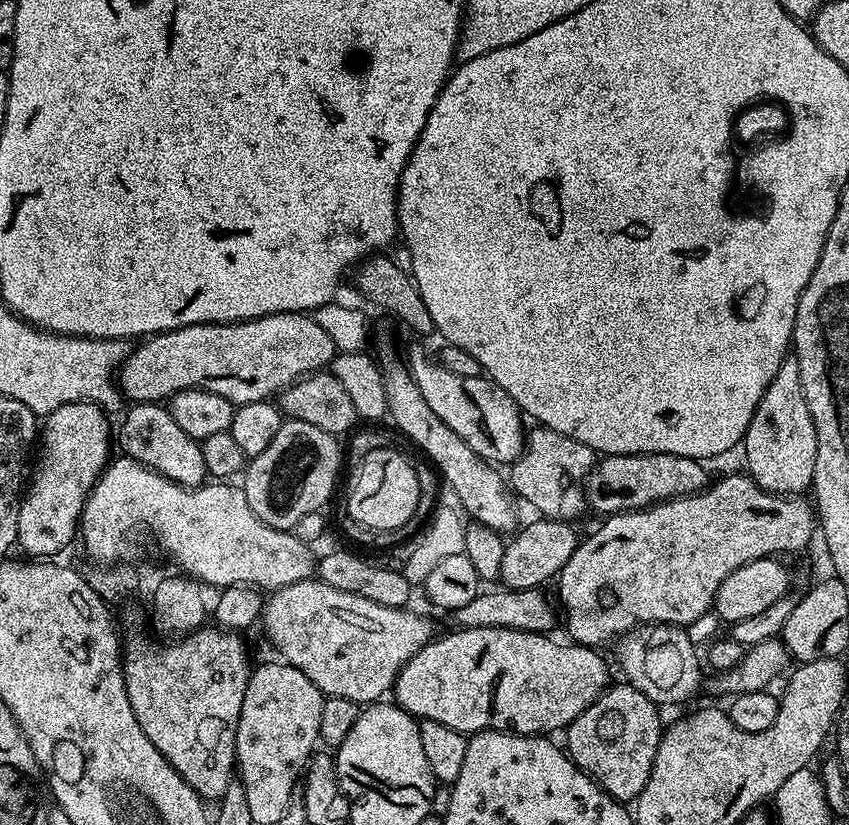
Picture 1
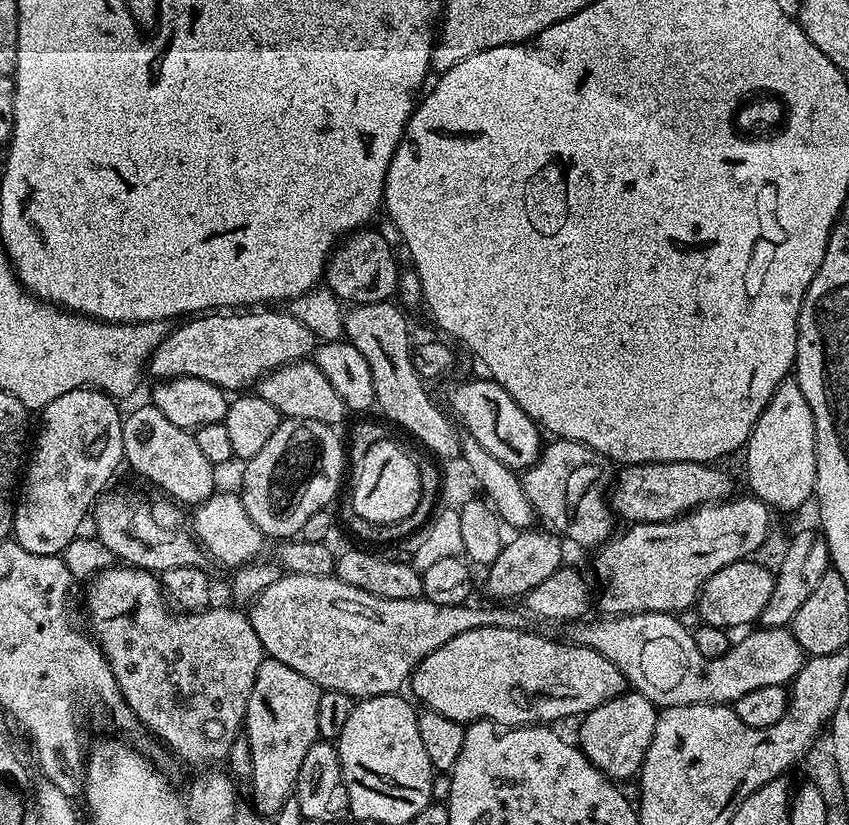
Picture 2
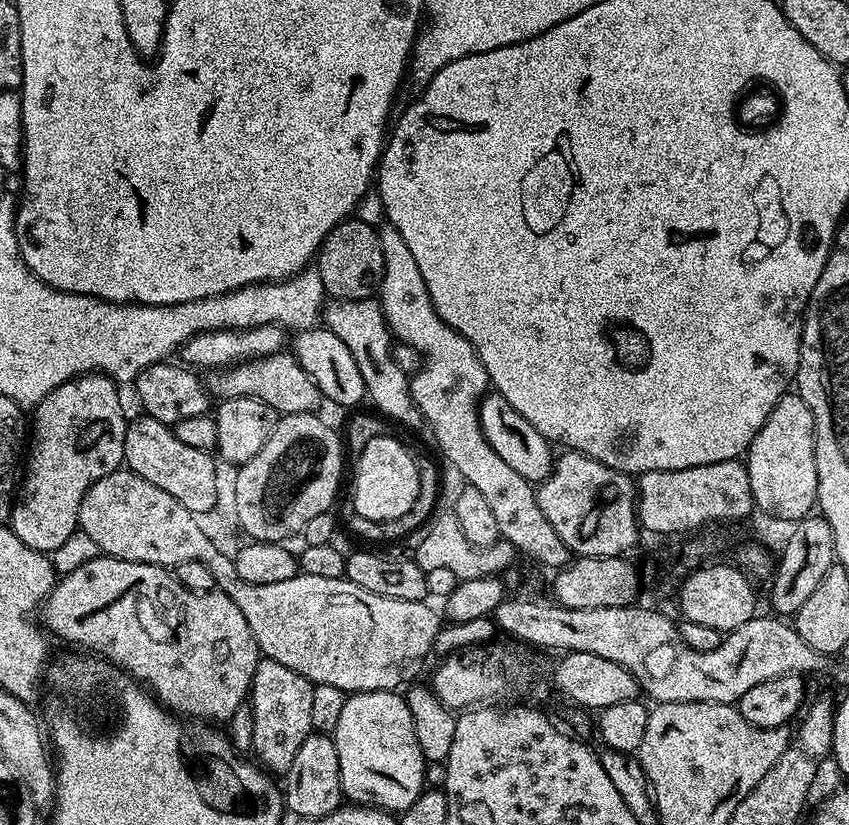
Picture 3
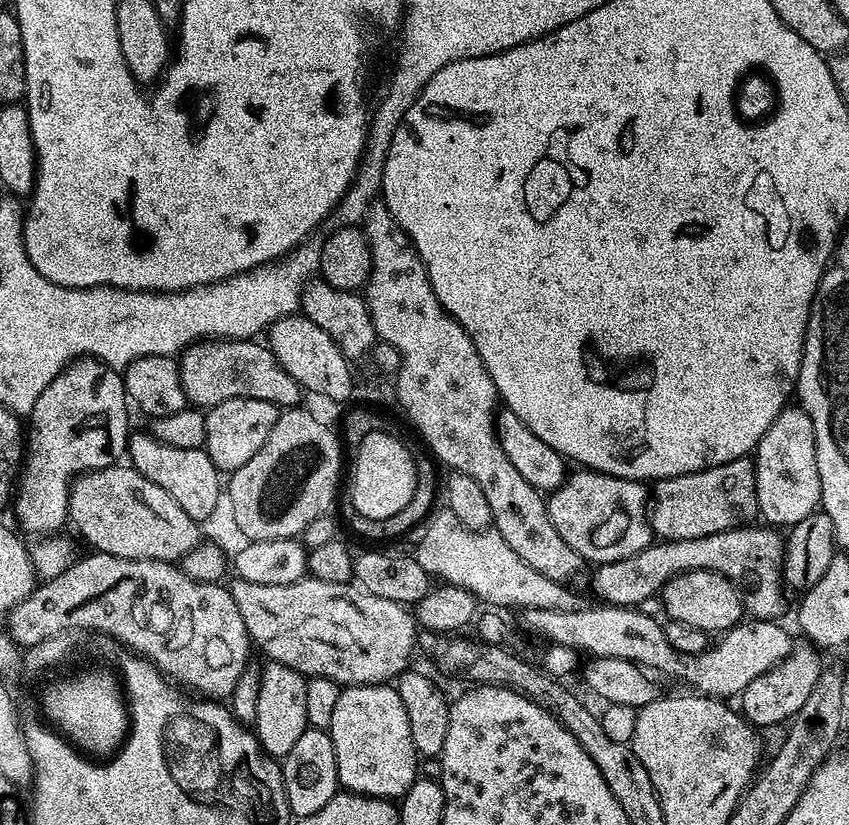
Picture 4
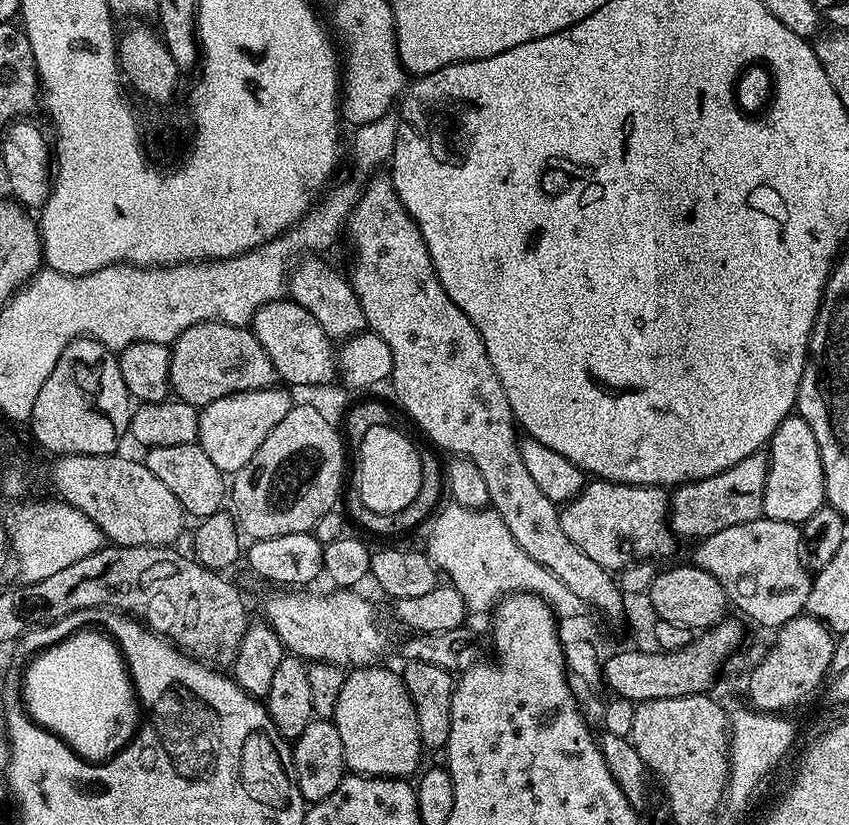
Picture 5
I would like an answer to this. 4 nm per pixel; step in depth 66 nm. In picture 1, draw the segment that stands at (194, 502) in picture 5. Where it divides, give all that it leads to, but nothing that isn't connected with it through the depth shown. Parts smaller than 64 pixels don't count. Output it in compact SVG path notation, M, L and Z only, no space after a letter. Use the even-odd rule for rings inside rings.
M133 403L125 411L119 424L119 451L131 460L137 460L139 464L144 464L150 470L162 474L170 482L180 484L184 488L201 487L209 479L206 462L203 461L201 441L190 438L190 434L185 434L178 427L178 422L174 422L174 418L163 403Z

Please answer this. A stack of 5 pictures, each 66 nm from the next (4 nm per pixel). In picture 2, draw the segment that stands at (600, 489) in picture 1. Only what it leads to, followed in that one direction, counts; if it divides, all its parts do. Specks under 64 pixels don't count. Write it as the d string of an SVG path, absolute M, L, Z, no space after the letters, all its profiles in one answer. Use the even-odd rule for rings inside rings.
M658 462L657 464L629 464L621 467L614 476L614 512L617 517L620 516L629 525L633 524L649 524L650 522L666 522L667 520L673 520L679 516L683 516L685 512L692 512L695 508L701 508L703 504L711 504L718 500L729 499L733 495L732 492L732 480L724 472L719 472L719 467L712 464L699 464L698 462Z

